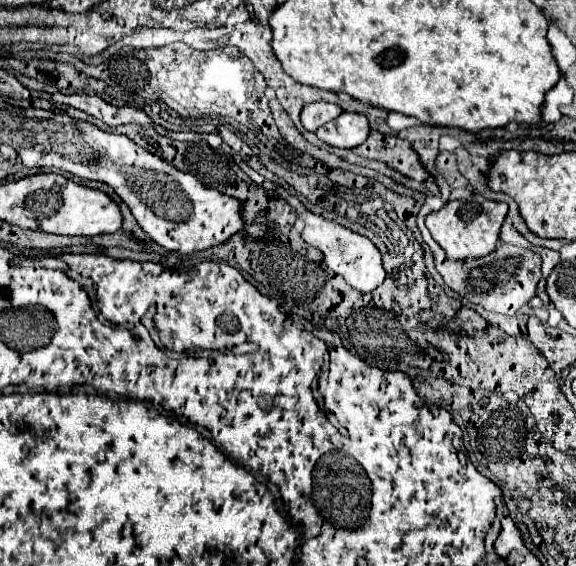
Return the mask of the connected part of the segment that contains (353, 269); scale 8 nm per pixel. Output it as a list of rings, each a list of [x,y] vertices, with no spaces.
[[[297,200],[297,216],[303,218],[303,222],[305,222],[305,234],[301,234],[303,240],[309,246],[313,246],[313,248],[317,248],[317,250],[323,252],[325,264],[335,274],[341,274],[349,286],[353,286],[355,290],[359,290],[363,294],[371,294],[375,288],[379,288],[385,282],[387,272],[385,272],[385,268],[381,264],[381,252],[377,250],[377,246],[369,238],[359,236],[359,234],[355,234],[355,232],[339,226],[337,222],[325,220],[323,216],[313,214],[305,206],[299,206],[299,204],[301,202]]]

